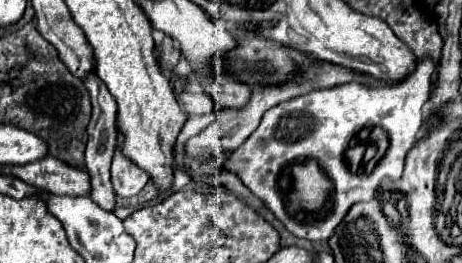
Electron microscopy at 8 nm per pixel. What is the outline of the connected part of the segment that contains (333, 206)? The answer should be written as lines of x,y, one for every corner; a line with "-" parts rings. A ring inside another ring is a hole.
425,58
419,62
415,74
395,88
369,88
359,82
351,82
327,90
313,90
309,94
281,102
263,114
259,128
245,140
241,148
231,154
227,168
239,174
243,184
265,202
265,206
285,224
291,234
313,242
327,240
353,204
375,198
383,178
401,178
407,152
411,150
411,140
417,140
423,126
423,104
429,100
431,72
433,62
-
335,116
339,116
339,120
335,120
-
367,126
381,126
387,130
389,148
373,168
373,174
353,174
345,162
345,134
357,134
-
299,158
313,158
319,162
321,170
325,170
333,182
333,200
327,200
315,212
299,210
289,214
287,196
291,188
281,184
281,176
283,170

